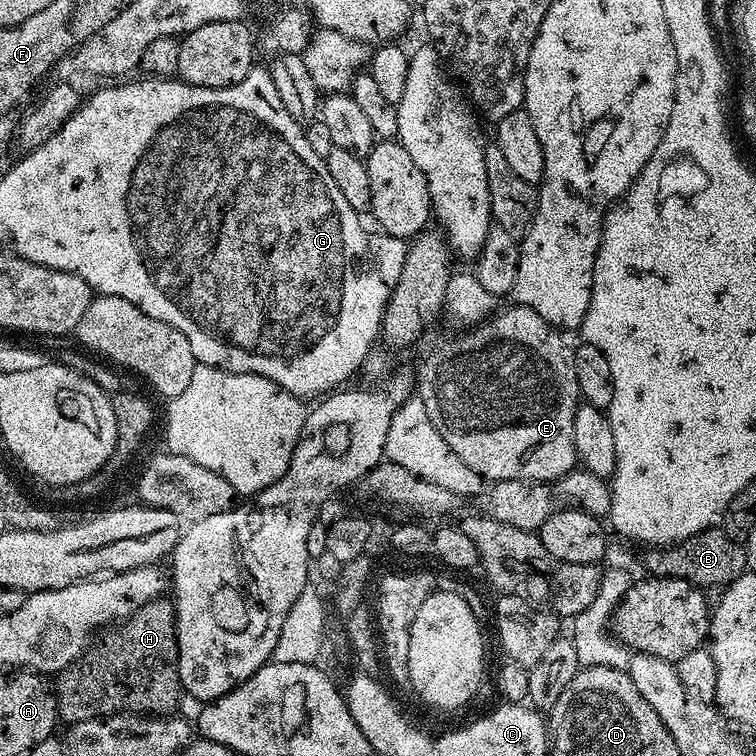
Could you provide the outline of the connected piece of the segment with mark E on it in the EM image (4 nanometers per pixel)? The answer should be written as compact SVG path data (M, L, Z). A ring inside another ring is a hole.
M513 303L512 308L497 311L488 317L482 324L477 324L471 330L460 334L456 341L448 340L441 348L432 348L424 356L420 364L420 372L415 373L414 388L421 402L426 406L426 414L430 414L430 422L434 422L434 430L446 438L446 446L474 470L486 482L498 480L557 480L573 471L577 467L576 451L574 450L574 414L580 407L580 391L578 390L578 378L574 374L574 348L563 340L561 333L547 324L534 310L526 306Z

